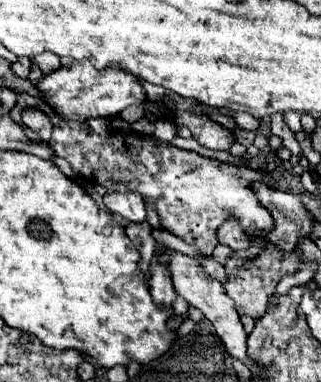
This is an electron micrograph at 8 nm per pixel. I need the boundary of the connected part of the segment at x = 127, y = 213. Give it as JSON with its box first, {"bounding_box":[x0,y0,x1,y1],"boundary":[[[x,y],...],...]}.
{"bounding_box":[103,191,145,221],"boundary":[[[125,191],[125,193],[105,193],[103,203],[113,211],[125,217],[127,221],[143,221],[145,219],[145,203],[143,197],[135,191]]]}

